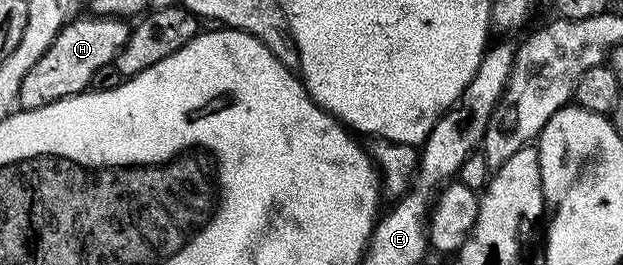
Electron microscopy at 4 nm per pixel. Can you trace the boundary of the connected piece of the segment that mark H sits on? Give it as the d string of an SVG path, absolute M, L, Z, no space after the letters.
M76 16L61 28L55 42L22 80L18 99L20 110L46 108L46 104L54 104L63 98L85 93L91 87L94 72L98 72L98 68L115 63L117 52L128 39L129 23L123 18L95 17Z

